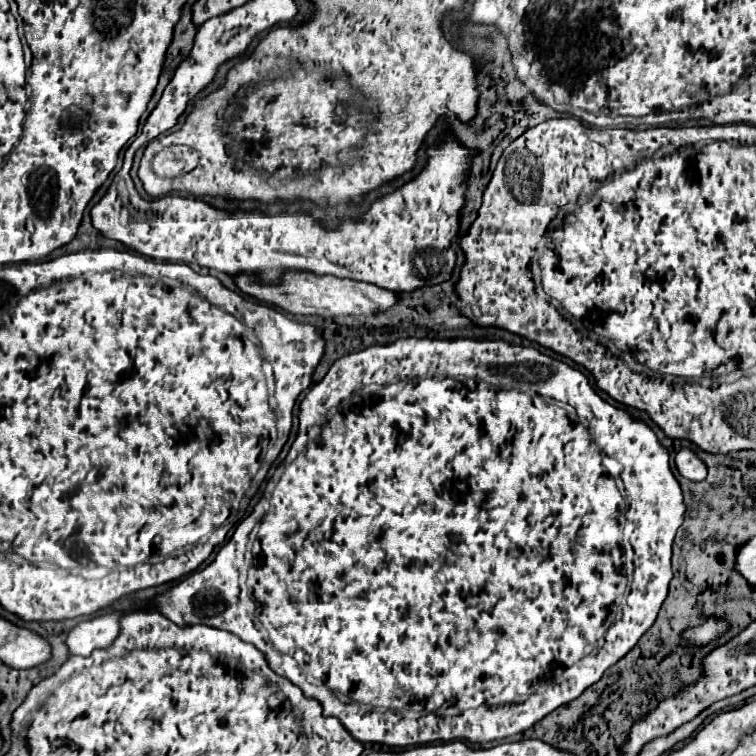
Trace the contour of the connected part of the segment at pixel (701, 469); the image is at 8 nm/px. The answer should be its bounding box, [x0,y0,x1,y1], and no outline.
[675,448,707,482]

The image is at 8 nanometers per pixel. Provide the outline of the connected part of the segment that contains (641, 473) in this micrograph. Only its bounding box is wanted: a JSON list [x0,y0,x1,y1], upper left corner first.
[137,338,687,746]

